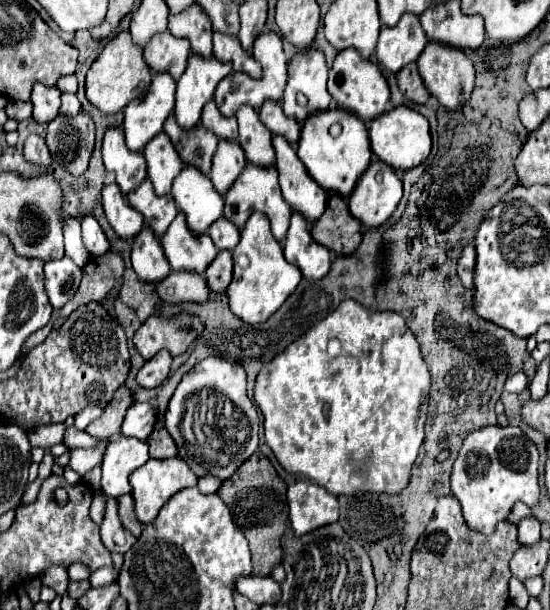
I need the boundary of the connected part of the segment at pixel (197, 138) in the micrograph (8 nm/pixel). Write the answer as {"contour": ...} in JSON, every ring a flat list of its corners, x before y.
{"contour":[[170,116,170,122,166,122,164,132,170,136,174,148,178,150,182,164,194,166,202,174,210,172,212,156,214,156,216,146,218,146,218,138,214,138,214,134,202,130,200,124,198,124,198,130,190,130,190,134,186,134,186,130,182,130,176,124,174,116]]}

